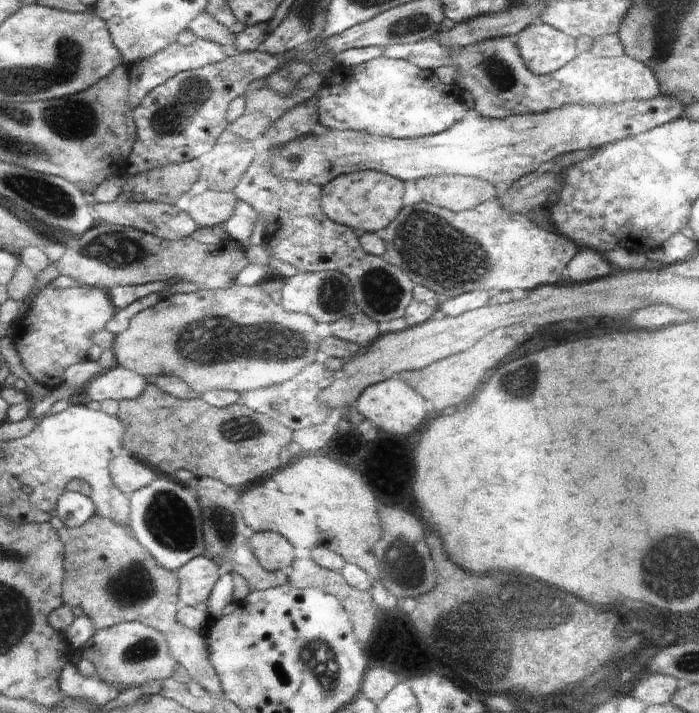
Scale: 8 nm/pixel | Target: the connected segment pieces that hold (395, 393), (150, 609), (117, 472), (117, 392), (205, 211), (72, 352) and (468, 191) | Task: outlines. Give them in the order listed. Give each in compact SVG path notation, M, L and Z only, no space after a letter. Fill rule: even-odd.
M388 378L364 390L364 394L360 394L360 398L356 400L356 408L364 418L374 422L380 430L400 434L400 436L410 434L426 416L426 400L398 378Z
M94 514L82 526L57 531L65 547L62 600L68 604L68 570L70 570L70 606L79 606L92 620L94 632L112 624L136 621L156 628L166 636L172 658L182 664L190 678L206 688L212 696L220 696L220 680L208 662L208 646L204 638L188 630L176 620L178 578L156 564L156 560L132 536L129 526L112 522Z
M124 456L124 458L114 458L110 462L110 476L112 482L116 484L116 488L124 495L129 496L132 492L136 492L142 486L148 486L154 482L156 472L152 468L148 468L146 464Z
M112 368L106 374L98 376L86 387L88 398L92 401L122 400L122 398L136 398L140 390L144 390L146 380L126 368Z
M206 190L204 194L192 198L188 214L198 226L216 226L232 216L234 204L236 204L234 194Z
M46 284L44 288L40 288L40 296L36 292L28 314L20 320L20 326L16 326L16 340L13 342L20 352L22 364L28 368L30 376L38 384L49 390L55 389L62 383L60 376L70 364L88 358L92 336L104 330L114 312L116 308L112 306L106 292L100 288L76 286L60 290ZM38 348L44 348L44 352L40 352Z
M438 176L424 178L416 182L422 192L424 202L448 208L452 212L460 212L466 208L474 208L484 200L496 196L496 190L490 182L466 176Z

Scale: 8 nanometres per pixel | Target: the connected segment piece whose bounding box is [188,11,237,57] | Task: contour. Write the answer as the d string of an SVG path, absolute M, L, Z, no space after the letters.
M205 11L197 18L194 18L188 28L198 37L198 39L220 44L227 57L236 54L237 51L234 44L235 29L231 29L223 22L219 22L208 11Z

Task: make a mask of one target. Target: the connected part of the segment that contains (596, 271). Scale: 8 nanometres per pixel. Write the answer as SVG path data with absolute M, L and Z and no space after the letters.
M580 250L568 262L568 274L574 282L590 282L594 278L602 278L608 274L608 262L602 258L600 252L594 250Z

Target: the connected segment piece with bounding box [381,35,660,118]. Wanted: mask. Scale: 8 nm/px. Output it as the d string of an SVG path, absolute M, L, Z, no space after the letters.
M496 36L496 40L486 40L482 46L484 48L482 48L480 56L464 56L462 50L446 50L446 48L440 48L440 44L436 44L434 40L422 40L422 42L416 42L416 44L388 46L388 48L383 48L381 56L404 58L404 60L412 62L420 69L428 68L428 70L436 70L444 64L454 64L460 72L460 86L466 88L472 94L472 98L476 100L476 112L484 118L508 118L508 116L516 116L516 114L544 112L544 110L560 108L560 106L566 106L566 104L608 104L608 102L620 104L620 102L626 102L626 100L652 100L660 94L660 88L658 88L658 82L656 82L652 70L648 66L644 66L642 62L632 60L628 56L596 58L592 52L582 52L582 54L576 56L576 60L568 62L566 66L562 66L560 70L556 70L550 76L534 76L524 66L513 36Z

